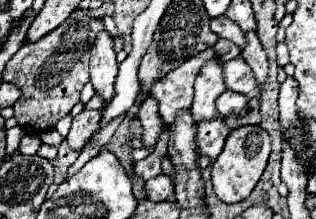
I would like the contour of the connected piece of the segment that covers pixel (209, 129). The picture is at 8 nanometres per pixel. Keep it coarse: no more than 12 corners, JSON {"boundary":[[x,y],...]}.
{"boundary":[[218,116],[196,128],[198,156],[214,160],[230,128]]}

